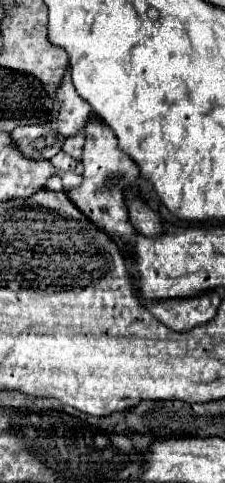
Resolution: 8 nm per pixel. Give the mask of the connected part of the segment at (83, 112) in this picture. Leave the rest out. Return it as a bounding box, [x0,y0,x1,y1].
[52,68,92,138]

